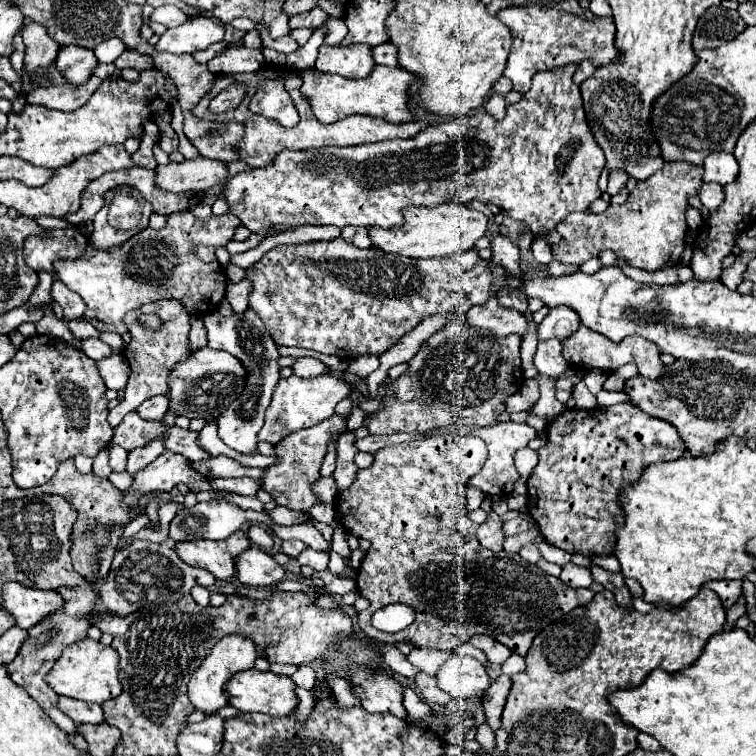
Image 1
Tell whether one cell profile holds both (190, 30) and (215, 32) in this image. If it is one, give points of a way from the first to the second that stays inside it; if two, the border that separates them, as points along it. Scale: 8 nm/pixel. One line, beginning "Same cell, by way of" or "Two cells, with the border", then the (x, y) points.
Same cell, by way of (202, 32)

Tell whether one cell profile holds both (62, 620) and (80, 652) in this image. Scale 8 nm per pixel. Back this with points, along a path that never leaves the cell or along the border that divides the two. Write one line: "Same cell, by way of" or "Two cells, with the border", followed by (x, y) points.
Two cells, with the border (59, 696), (47, 685), (46, 676), (51, 672), (54, 664), (59, 660), (59, 657), (67, 647), (88, 637)

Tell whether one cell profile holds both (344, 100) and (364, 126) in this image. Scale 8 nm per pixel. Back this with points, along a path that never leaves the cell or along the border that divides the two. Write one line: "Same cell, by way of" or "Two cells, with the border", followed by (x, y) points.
Two cells, with the border (305, 98), (309, 102), (315, 117), (321, 123), (336, 123), (349, 115), (379, 117), (379, 119), (384, 119), (394, 124), (404, 123)

